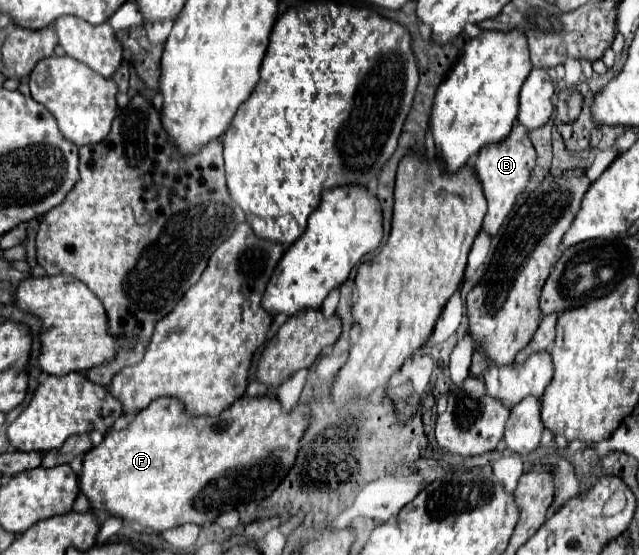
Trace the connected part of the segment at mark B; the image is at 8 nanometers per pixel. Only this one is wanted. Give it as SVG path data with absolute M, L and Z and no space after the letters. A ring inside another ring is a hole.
M515 124L511 134L505 138L505 142L495 142L493 146L483 146L483 150L477 154L475 172L483 184L483 192L485 192L487 204L489 204L489 210L487 210L485 222L483 222L483 230L487 230L491 236L497 234L499 226L511 212L511 208L517 200L517 194L521 194L525 190L525 186L529 182L529 174L535 168L537 156L535 156L535 148L527 134L529 134L529 130L525 130L525 126Z

